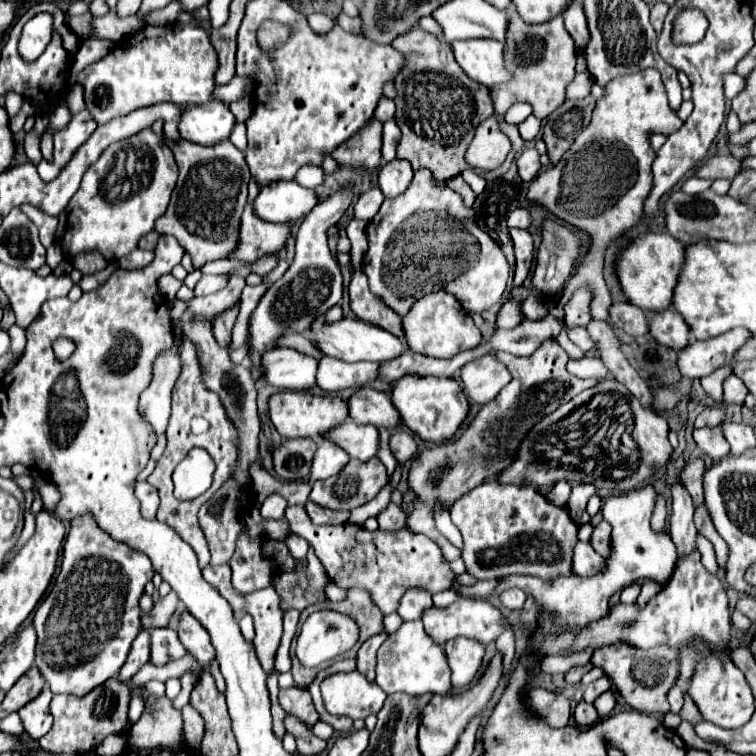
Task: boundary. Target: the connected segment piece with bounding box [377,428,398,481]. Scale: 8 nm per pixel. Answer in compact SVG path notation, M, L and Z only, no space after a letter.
M378 428L379 431L379 450L377 458L385 465L387 469L387 474L389 481L391 480L392 474L398 464L398 461L395 459L394 455L389 449L388 441L390 433L388 430L383 428Z

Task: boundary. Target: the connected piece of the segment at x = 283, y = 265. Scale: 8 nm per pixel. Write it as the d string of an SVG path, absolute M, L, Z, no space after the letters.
M286 259L279 260L277 267L273 269L271 273L267 274L263 278L263 282L269 282L269 283L276 282L278 279L280 279L285 274L289 265L290 264Z

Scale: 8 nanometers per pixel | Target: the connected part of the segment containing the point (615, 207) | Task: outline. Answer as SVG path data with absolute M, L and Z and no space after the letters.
M655 69L615 77L605 85L605 91L607 95L597 101L589 127L575 139L573 147L555 167L549 167L531 181L527 193L533 205L579 229L589 239L589 247L581 255L575 275L571 275L555 305L549 307L549 313L559 321L565 321L563 307L577 289L591 293L591 317L595 321L607 319L611 295L603 281L603 251L615 237L639 221L645 199L653 189L651 165L655 151L649 143L651 133L669 135L684 123L669 109L661 75Z

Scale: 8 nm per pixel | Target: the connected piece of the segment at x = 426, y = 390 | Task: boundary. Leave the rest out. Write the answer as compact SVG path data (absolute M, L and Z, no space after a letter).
M413 373L391 383L391 403L399 411L401 425L411 429L423 441L431 441L431 443L449 441L469 411L467 397L463 395L457 381L445 377L413 375Z

